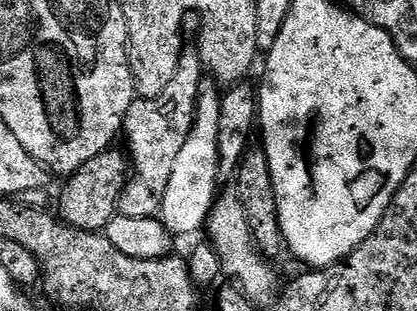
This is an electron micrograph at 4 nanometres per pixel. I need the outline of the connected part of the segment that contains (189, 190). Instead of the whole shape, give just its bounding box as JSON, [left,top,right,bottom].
[159,81,221,235]

